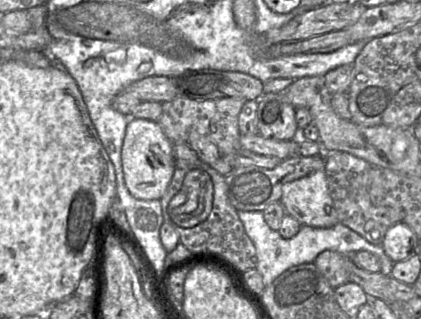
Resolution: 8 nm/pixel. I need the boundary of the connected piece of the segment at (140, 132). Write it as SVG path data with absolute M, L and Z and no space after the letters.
M130 118L123 139L121 162L125 185L134 198L160 200L175 170L173 144L157 121Z

